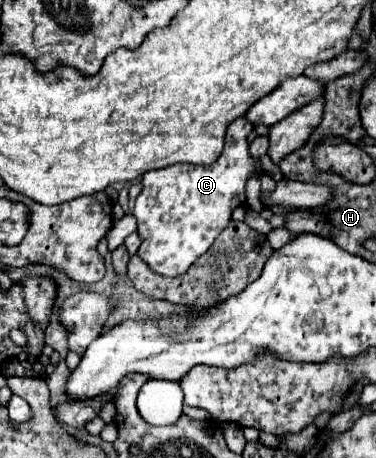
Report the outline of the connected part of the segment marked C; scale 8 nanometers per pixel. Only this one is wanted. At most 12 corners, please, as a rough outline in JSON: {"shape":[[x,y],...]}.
{"shape":[[229,125],[213,165],[143,175],[137,255],[183,275],[265,175],[253,125]]}

